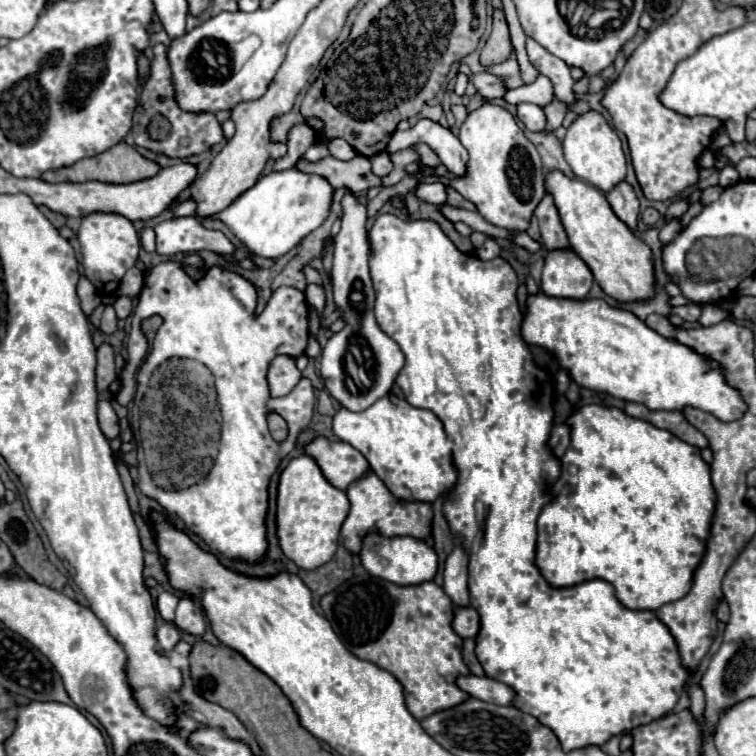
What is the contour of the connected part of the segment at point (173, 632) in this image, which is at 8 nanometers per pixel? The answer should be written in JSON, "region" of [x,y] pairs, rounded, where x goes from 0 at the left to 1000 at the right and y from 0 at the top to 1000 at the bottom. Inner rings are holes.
{"region":[[[217,824],[206,832],[206,845],[217,861],[228,861],[230,853],[238,848],[238,835],[230,824]]]}

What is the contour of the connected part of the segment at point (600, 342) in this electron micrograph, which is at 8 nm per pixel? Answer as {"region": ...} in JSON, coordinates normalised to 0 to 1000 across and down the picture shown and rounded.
{"region":[[[717,385],[709,390],[698,390],[688,443],[693,443],[693,451],[698,456],[720,459],[722,464],[728,464],[730,472],[738,475],[741,485],[751,493],[751,499],[767,512],[804,520],[825,530],[849,533],[857,541],[902,544],[907,536],[913,536],[947,549],[952,557],[974,557],[987,544],[979,520],[960,509],[958,496],[944,478],[918,467],[913,459],[870,443],[839,414],[807,406],[796,396],[730,396]]]}

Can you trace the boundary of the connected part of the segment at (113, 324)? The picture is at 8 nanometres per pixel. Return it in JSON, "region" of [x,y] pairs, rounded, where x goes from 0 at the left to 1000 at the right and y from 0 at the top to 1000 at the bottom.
{"region":[[[140,403],[138,409],[138,417],[135,417],[135,430],[132,435],[140,440],[140,443],[148,443],[153,435],[156,435],[156,419],[153,419],[153,411],[148,403]]]}

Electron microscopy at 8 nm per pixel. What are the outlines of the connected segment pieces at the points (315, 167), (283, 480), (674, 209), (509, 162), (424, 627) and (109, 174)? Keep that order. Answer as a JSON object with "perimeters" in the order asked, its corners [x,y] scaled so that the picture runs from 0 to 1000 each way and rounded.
{"perimeters":[[[[429,208],[421,216],[407,216],[405,210],[394,210],[392,221],[405,229],[421,229],[434,234],[439,247],[463,250],[471,261],[481,258],[492,247],[503,247],[505,237],[492,229],[489,213],[484,208],[468,208],[466,213],[450,213],[442,208]]],[[[397,602],[389,604],[370,626],[365,665],[365,710],[376,734],[399,753],[418,753],[434,745],[447,726],[450,697],[463,673],[458,652],[431,636],[413,604]]],[[[899,263],[894,269],[886,271],[886,276],[881,279],[881,292],[892,292],[892,290],[902,290],[902,284],[907,282],[910,276],[910,266],[907,263]]],[[[638,136],[632,144],[619,149],[616,160],[608,168],[606,184],[622,205],[619,231],[598,238],[583,231],[560,233],[554,242],[582,241],[601,247],[611,261],[622,263],[632,274],[632,282],[640,284],[648,295],[659,300],[693,306],[722,247],[717,210],[709,194],[696,184],[696,179],[685,168],[680,152],[669,142]]],[[[487,758],[468,761],[442,784],[431,784],[423,806],[460,861],[511,885],[532,903],[537,935],[553,954],[619,925],[601,903],[606,893],[622,888],[611,874],[611,845],[598,832],[598,795],[574,769],[529,776]]],[[[164,187],[156,189],[153,194],[119,208],[119,210],[106,210],[106,216],[98,216],[95,221],[82,221],[82,224],[71,224],[71,226],[61,226],[56,231],[58,239],[66,242],[79,242],[79,239],[98,239],[98,242],[111,242],[111,239],[135,239],[135,242],[177,242],[177,239],[188,239],[196,234],[204,234],[212,226],[212,221],[204,213],[190,210],[177,194],[167,192]]]]}

